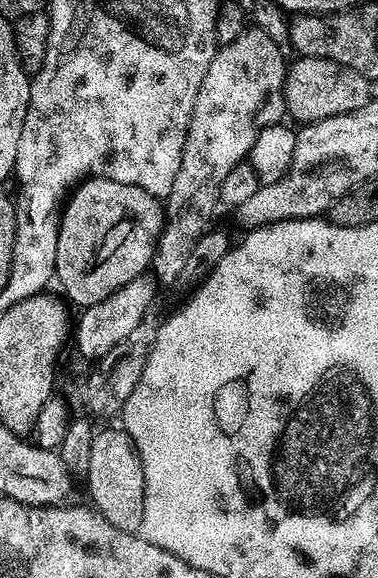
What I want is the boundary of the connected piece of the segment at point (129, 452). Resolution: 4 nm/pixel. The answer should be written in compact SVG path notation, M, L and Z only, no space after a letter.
M121 427L106 428L95 431L92 442L91 461L84 475L84 481L90 486L90 500L93 507L108 522L125 532L141 533L144 522L144 466L140 462L140 454L132 442L132 438Z

